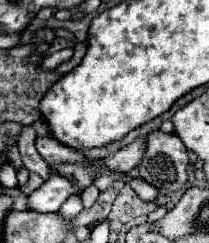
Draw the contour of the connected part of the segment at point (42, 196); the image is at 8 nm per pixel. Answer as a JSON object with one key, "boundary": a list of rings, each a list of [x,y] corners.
{"boundary":[[[50,171],[50,179],[42,183],[34,193],[28,197],[28,207],[36,211],[58,211],[60,205],[78,193],[78,185],[74,179],[60,175],[58,171]]]}

